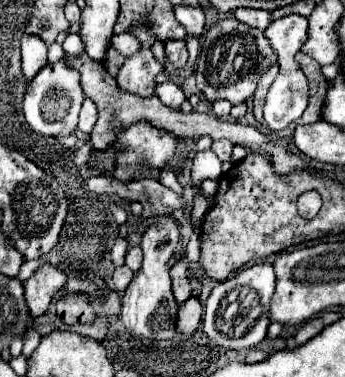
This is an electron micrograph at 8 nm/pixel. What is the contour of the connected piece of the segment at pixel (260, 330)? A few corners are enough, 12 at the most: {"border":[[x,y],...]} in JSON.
{"border":[[271,264],[219,282],[203,330],[225,348],[255,348],[275,292]]}

